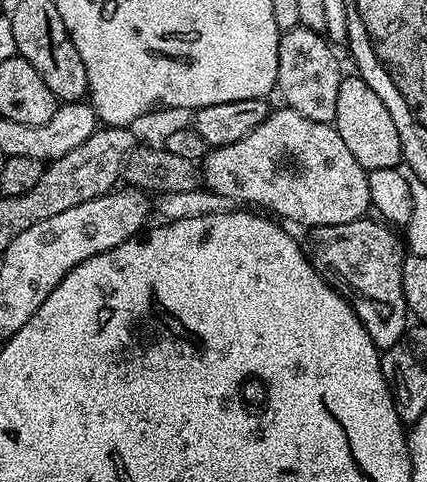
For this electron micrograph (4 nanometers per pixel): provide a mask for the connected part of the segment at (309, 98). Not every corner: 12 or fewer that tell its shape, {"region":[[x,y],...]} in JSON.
{"region":[[296,26],[277,45],[277,95],[334,124],[345,74],[320,32]]}

